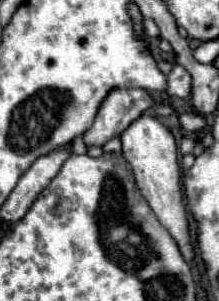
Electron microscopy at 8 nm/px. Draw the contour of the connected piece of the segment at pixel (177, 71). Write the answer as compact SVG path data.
M174 65L170 75L168 75L168 89L166 89L166 93L172 95L172 97L186 99L190 95L190 87L192 87L190 73L186 73L186 69L182 69L182 65Z

